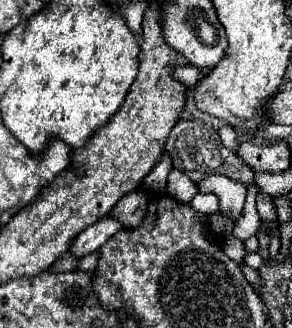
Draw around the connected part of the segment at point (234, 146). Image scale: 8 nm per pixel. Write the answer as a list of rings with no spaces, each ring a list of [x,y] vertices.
[[[226,126],[226,128],[220,128],[220,138],[222,138],[222,144],[228,148],[228,150],[238,150],[238,142],[236,142],[236,132],[230,128],[230,126]]]

